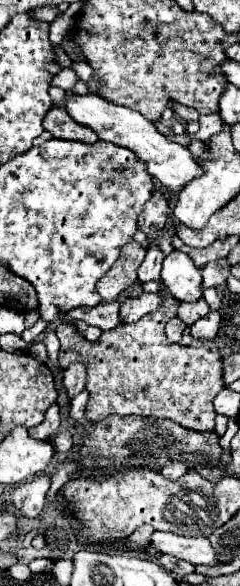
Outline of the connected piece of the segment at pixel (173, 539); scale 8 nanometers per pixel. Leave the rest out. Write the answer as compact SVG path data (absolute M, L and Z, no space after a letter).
M152 532L150 544L160 554L170 554L170 556L190 562L194 566L198 566L198 564L216 566L214 548L210 546L208 538L202 538L202 536L186 538L186 536L178 536L172 532Z

